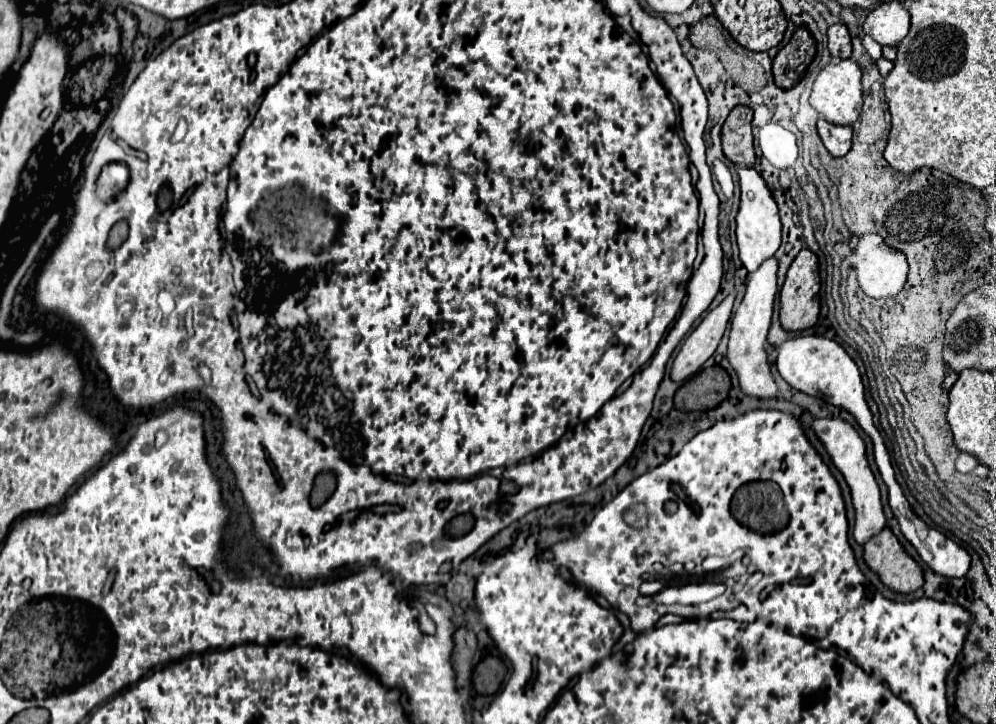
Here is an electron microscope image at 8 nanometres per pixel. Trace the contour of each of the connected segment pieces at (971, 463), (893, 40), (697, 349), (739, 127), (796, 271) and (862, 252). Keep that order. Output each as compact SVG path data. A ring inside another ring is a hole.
M958 455L958 459L956 459L956 471L958 473L970 473L974 467L978 467L978 463L976 463L976 459L972 459L972 455Z
M882 3L868 13L862 29L880 45L896 47L908 35L910 15L902 3Z
M734 293L728 295L716 309L712 309L702 319L702 323L688 335L688 339L684 341L684 345L680 347L672 363L672 369L670 369L672 381L682 383L694 377L702 369L702 365L714 355L726 331L726 325L732 313L732 303L734 303Z
M734 107L722 125L722 151L724 155L738 165L752 167L756 161L752 145L752 109Z
M802 249L798 257L792 261L786 273L786 281L780 289L780 325L784 331L804 331L818 321L818 311L820 311L818 291L820 291L818 259L812 251Z
M862 235L854 247L852 253L852 265L856 271L856 279L860 289L868 295L868 297L894 297L906 283L906 273L908 273L908 263L906 257L888 247L880 235Z

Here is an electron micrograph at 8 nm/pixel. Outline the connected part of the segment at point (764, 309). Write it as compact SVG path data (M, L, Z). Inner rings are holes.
M770 257L760 265L760 269L756 273L750 275L746 295L744 295L742 303L738 305L738 309L732 317L732 325L730 325L726 359L730 361L732 369L738 375L742 393L748 395L748 397L756 397L756 399L782 399L780 389L778 389L778 385L772 377L768 355L766 355L766 335L768 335L768 329L770 329L774 297L776 297L776 291L778 291L776 269L778 269L778 261L774 257Z

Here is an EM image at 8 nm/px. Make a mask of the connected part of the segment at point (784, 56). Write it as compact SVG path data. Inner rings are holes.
M800 27L796 29L790 43L778 51L778 55L772 61L774 83L780 89L790 89L804 77L806 67L812 63L816 55L816 43L810 37L810 33L804 27ZM778 67L782 67L780 75L778 75Z

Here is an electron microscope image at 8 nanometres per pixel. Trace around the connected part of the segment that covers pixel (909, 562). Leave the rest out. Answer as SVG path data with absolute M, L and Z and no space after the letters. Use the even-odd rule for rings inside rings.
M888 527L864 545L864 561L896 593L914 593L924 583L922 569L902 549Z

